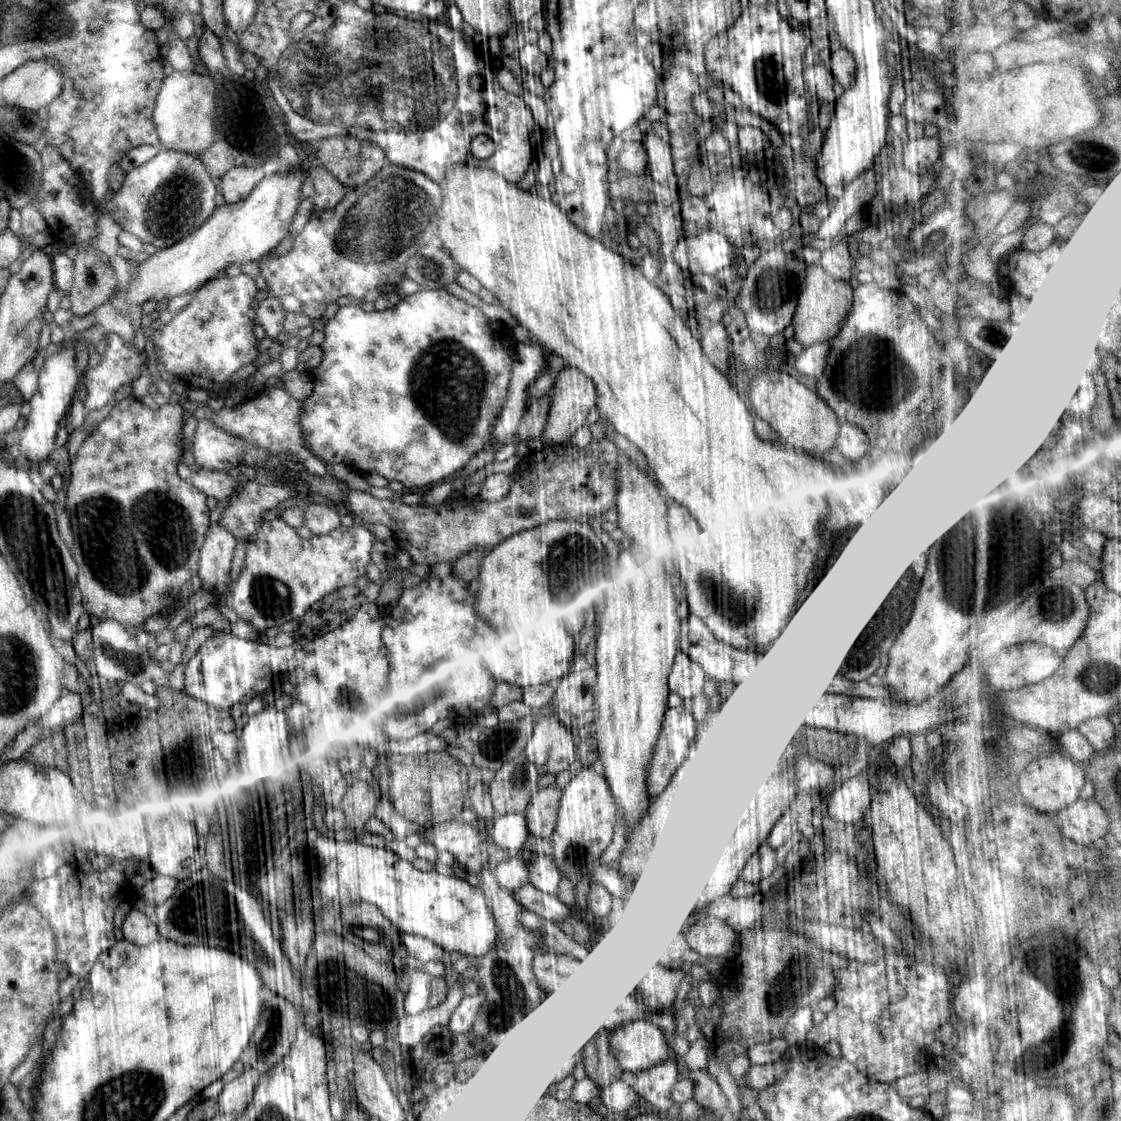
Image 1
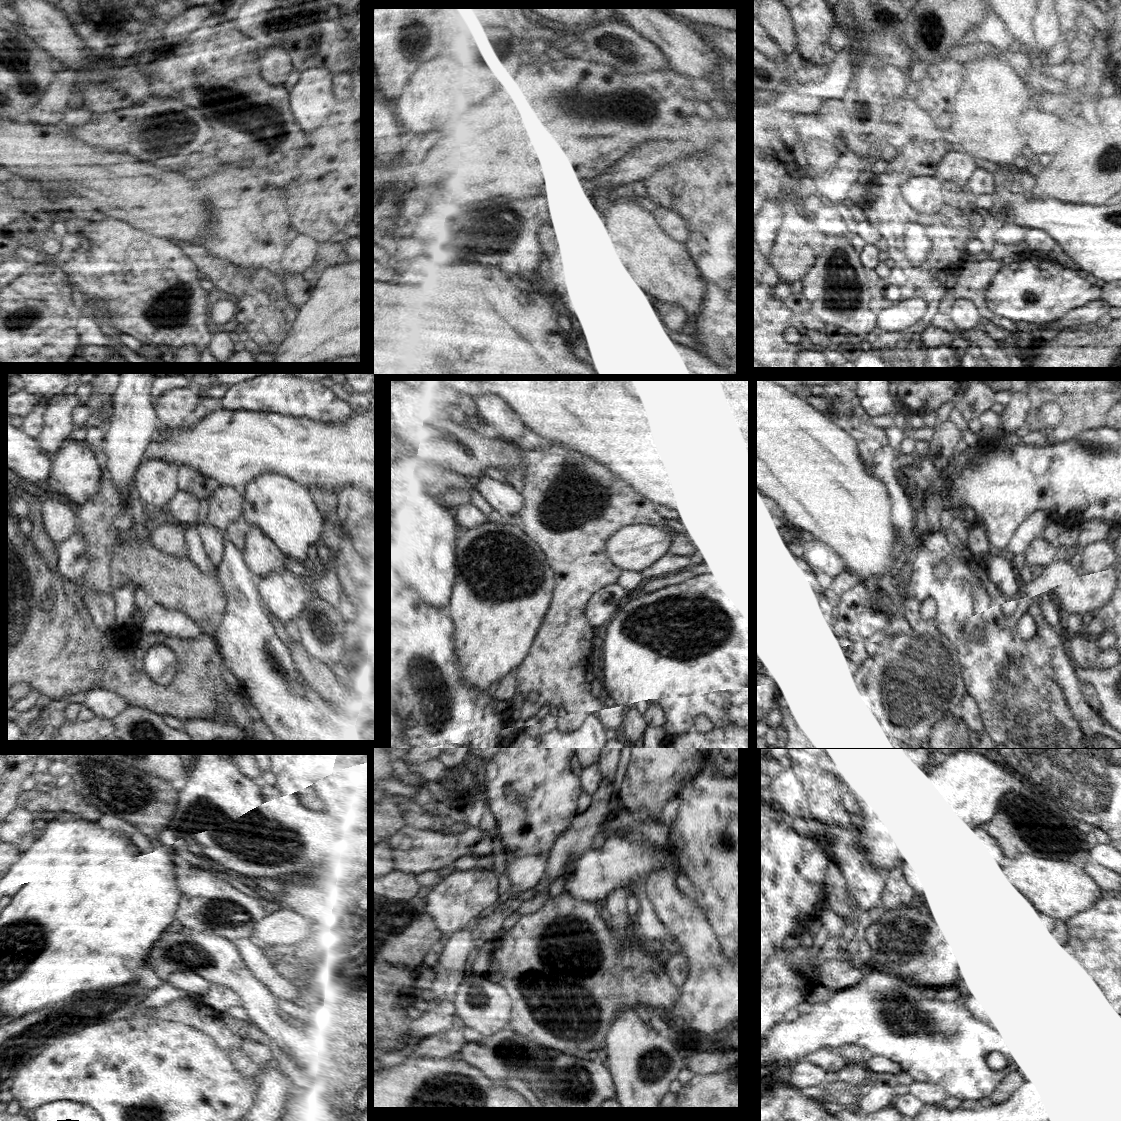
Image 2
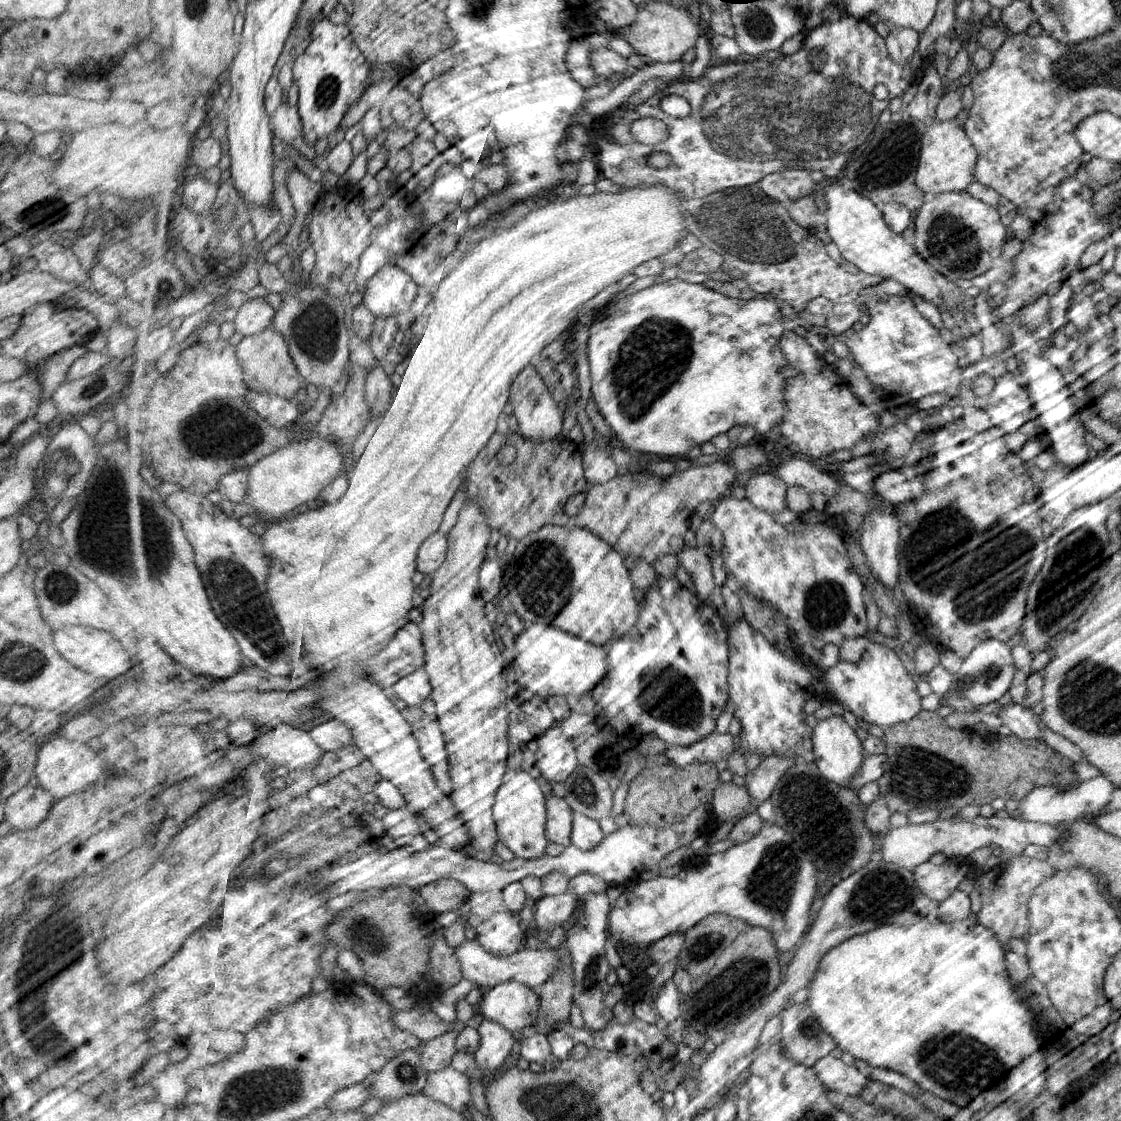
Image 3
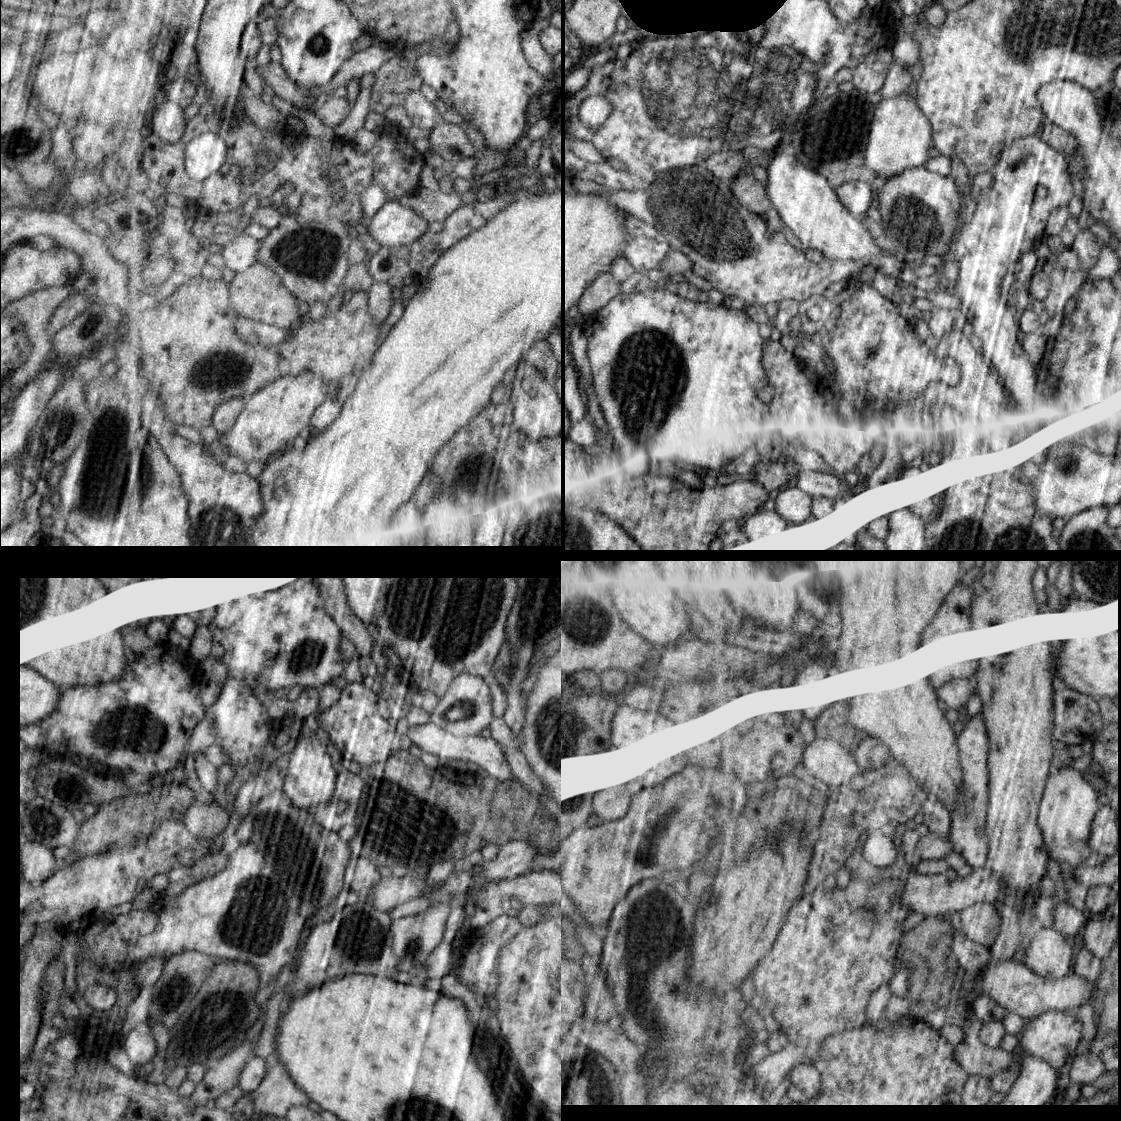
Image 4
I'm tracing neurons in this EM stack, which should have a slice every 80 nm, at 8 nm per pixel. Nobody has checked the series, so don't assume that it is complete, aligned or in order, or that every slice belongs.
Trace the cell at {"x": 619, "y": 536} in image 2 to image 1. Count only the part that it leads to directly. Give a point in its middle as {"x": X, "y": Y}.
{"x": 572, "y": 396}

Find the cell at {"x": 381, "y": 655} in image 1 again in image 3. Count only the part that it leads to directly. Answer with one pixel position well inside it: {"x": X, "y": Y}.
{"x": 768, "y": 692}

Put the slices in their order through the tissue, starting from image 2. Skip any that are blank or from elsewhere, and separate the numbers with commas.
2, 4, 3, 1

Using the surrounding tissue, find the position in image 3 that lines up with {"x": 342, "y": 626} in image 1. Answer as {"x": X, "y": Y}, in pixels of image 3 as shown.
{"x": 763, "y": 633}

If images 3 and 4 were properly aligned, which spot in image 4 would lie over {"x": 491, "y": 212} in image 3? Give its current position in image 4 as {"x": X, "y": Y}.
{"x": 477, "y": 205}

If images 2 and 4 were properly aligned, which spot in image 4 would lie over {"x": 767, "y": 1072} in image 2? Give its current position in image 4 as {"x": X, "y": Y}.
{"x": 1029, "y": 363}

